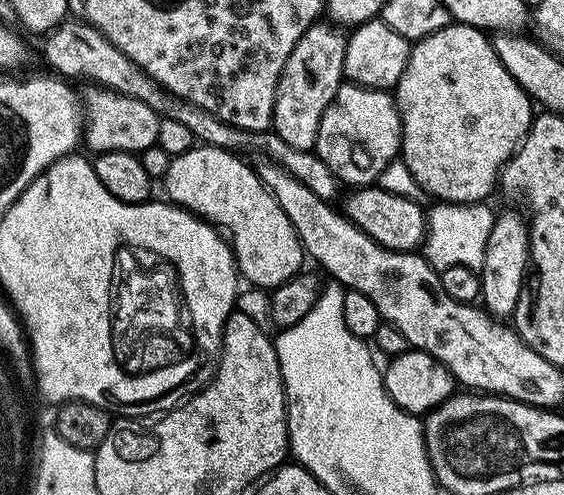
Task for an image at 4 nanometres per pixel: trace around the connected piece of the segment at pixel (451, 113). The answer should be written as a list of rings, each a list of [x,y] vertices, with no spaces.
[[[449,23],[442,27],[442,31],[434,31],[426,35],[421,41],[415,42],[412,47],[412,54],[406,63],[406,71],[402,71],[402,79],[396,84],[394,90],[396,106],[400,112],[400,153],[406,167],[410,167],[410,175],[423,187],[425,194],[430,198],[434,197],[437,202],[452,202],[454,204],[474,204],[488,199],[497,188],[500,180],[500,171],[504,164],[516,153],[516,149],[524,141],[528,128],[532,125],[534,116],[533,98],[530,97],[523,86],[519,85],[513,75],[502,65],[502,61],[495,53],[489,34],[475,29],[469,25],[457,25]]]

